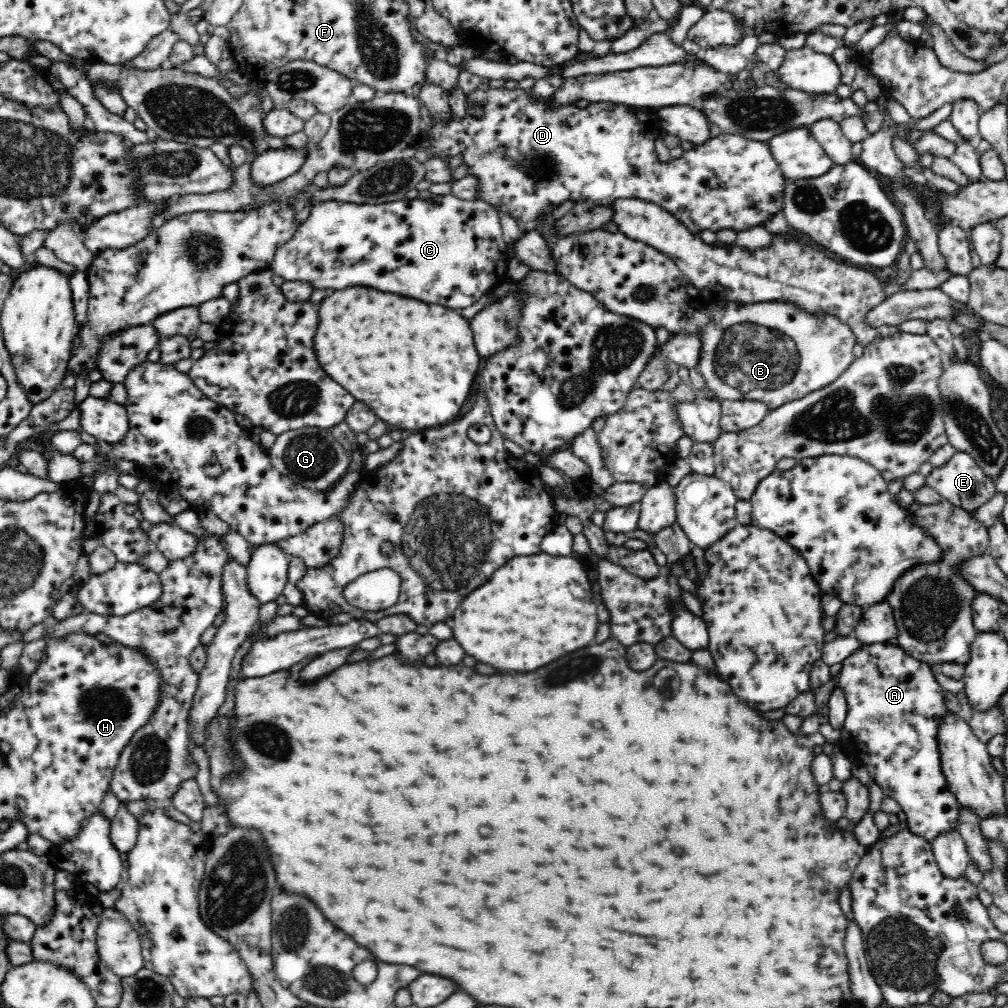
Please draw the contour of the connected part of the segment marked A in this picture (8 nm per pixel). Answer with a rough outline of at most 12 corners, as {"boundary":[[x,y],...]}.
{"boundary":[[890,642],[841,664],[840,749],[931,841],[961,806],[931,666]]}

